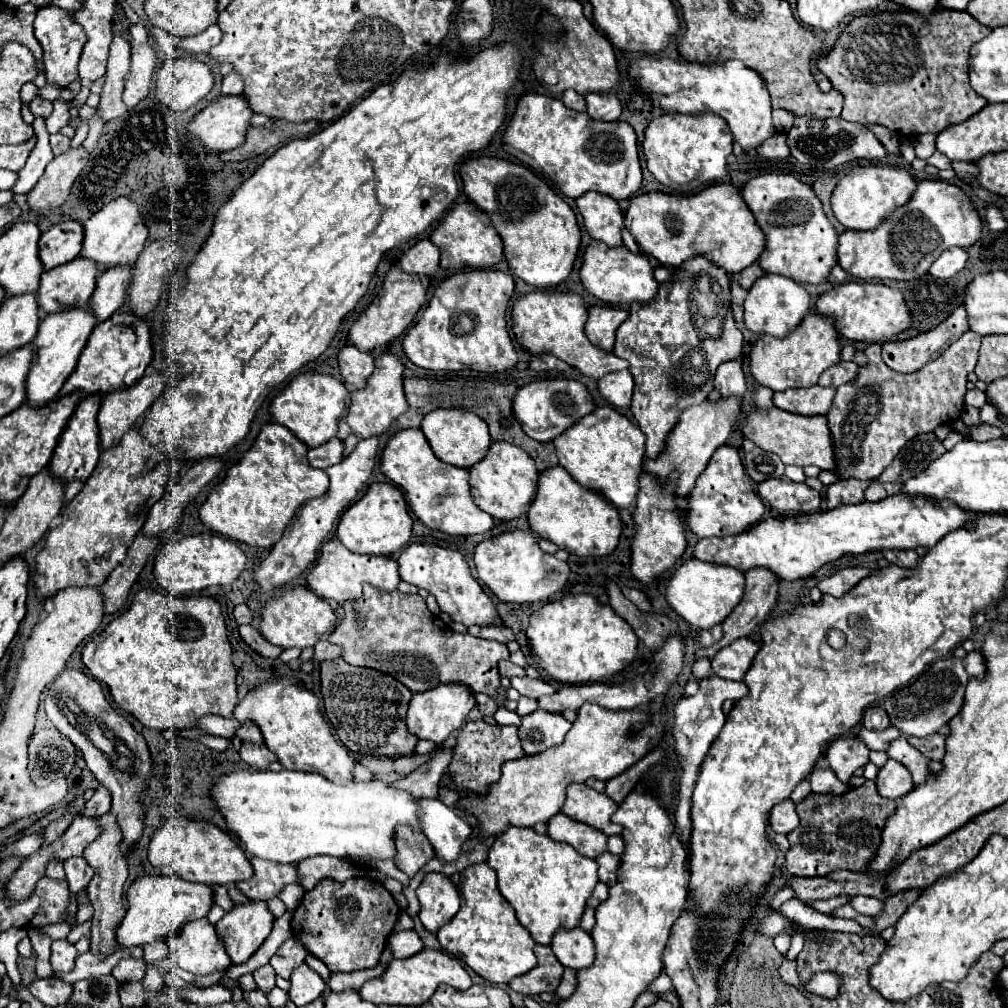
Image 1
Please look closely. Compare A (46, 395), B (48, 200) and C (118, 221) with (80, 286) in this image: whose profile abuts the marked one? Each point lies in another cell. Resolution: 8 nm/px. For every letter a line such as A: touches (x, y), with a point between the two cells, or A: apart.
A: touches (66, 309)
B: apart
C: touches (92, 260)

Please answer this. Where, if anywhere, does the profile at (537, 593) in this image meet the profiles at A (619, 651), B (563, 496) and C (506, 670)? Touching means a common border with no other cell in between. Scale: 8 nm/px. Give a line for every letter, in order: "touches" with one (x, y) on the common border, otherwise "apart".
A: touches (546, 601)
B: touches (533, 534)
C: apart

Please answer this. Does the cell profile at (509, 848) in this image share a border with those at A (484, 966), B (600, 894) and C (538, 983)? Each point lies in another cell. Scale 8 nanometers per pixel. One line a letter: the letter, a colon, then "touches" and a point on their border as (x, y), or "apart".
A: touches (510, 903)
B: touches (592, 893)
C: touches (542, 944)

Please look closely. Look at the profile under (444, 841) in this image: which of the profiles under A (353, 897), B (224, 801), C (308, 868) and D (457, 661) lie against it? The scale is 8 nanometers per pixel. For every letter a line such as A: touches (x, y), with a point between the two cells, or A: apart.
A: apart
B: touches (421, 815)
C: apart
D: apart

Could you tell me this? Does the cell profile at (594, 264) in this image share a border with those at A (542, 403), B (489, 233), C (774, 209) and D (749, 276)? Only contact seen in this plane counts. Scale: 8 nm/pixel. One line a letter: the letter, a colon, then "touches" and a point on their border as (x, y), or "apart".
A: apart
B: apart
C: apart
D: apart

